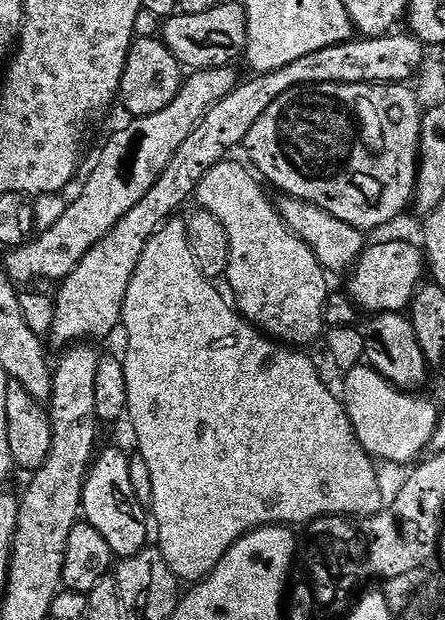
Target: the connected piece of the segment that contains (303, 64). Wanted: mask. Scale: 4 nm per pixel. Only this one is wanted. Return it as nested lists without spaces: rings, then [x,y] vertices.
[[[391,30],[385,36],[366,36],[351,38],[344,44],[324,46],[324,50],[316,50],[312,54],[304,54],[304,58],[296,58],[296,62],[288,62],[288,66],[280,66],[280,70],[251,75],[251,80],[243,79],[238,87],[228,94],[228,98],[220,98],[208,114],[194,130],[184,138],[180,150],[172,154],[172,162],[164,166],[164,174],[156,178],[156,186],[80,258],[76,270],[61,281],[59,292],[56,292],[56,322],[52,322],[52,330],[48,337],[49,343],[55,344],[58,350],[65,350],[79,342],[98,342],[114,331],[119,331],[122,324],[122,311],[128,294],[128,286],[132,282],[132,274],[136,274],[136,266],[140,266],[140,258],[144,254],[144,246],[156,235],[158,229],[167,223],[186,204],[186,199],[197,193],[200,182],[212,166],[231,155],[234,147],[245,145],[248,130],[260,122],[260,114],[293,88],[306,88],[309,84],[406,84],[422,68],[422,59],[428,52],[427,45],[422,43],[409,31]]]

